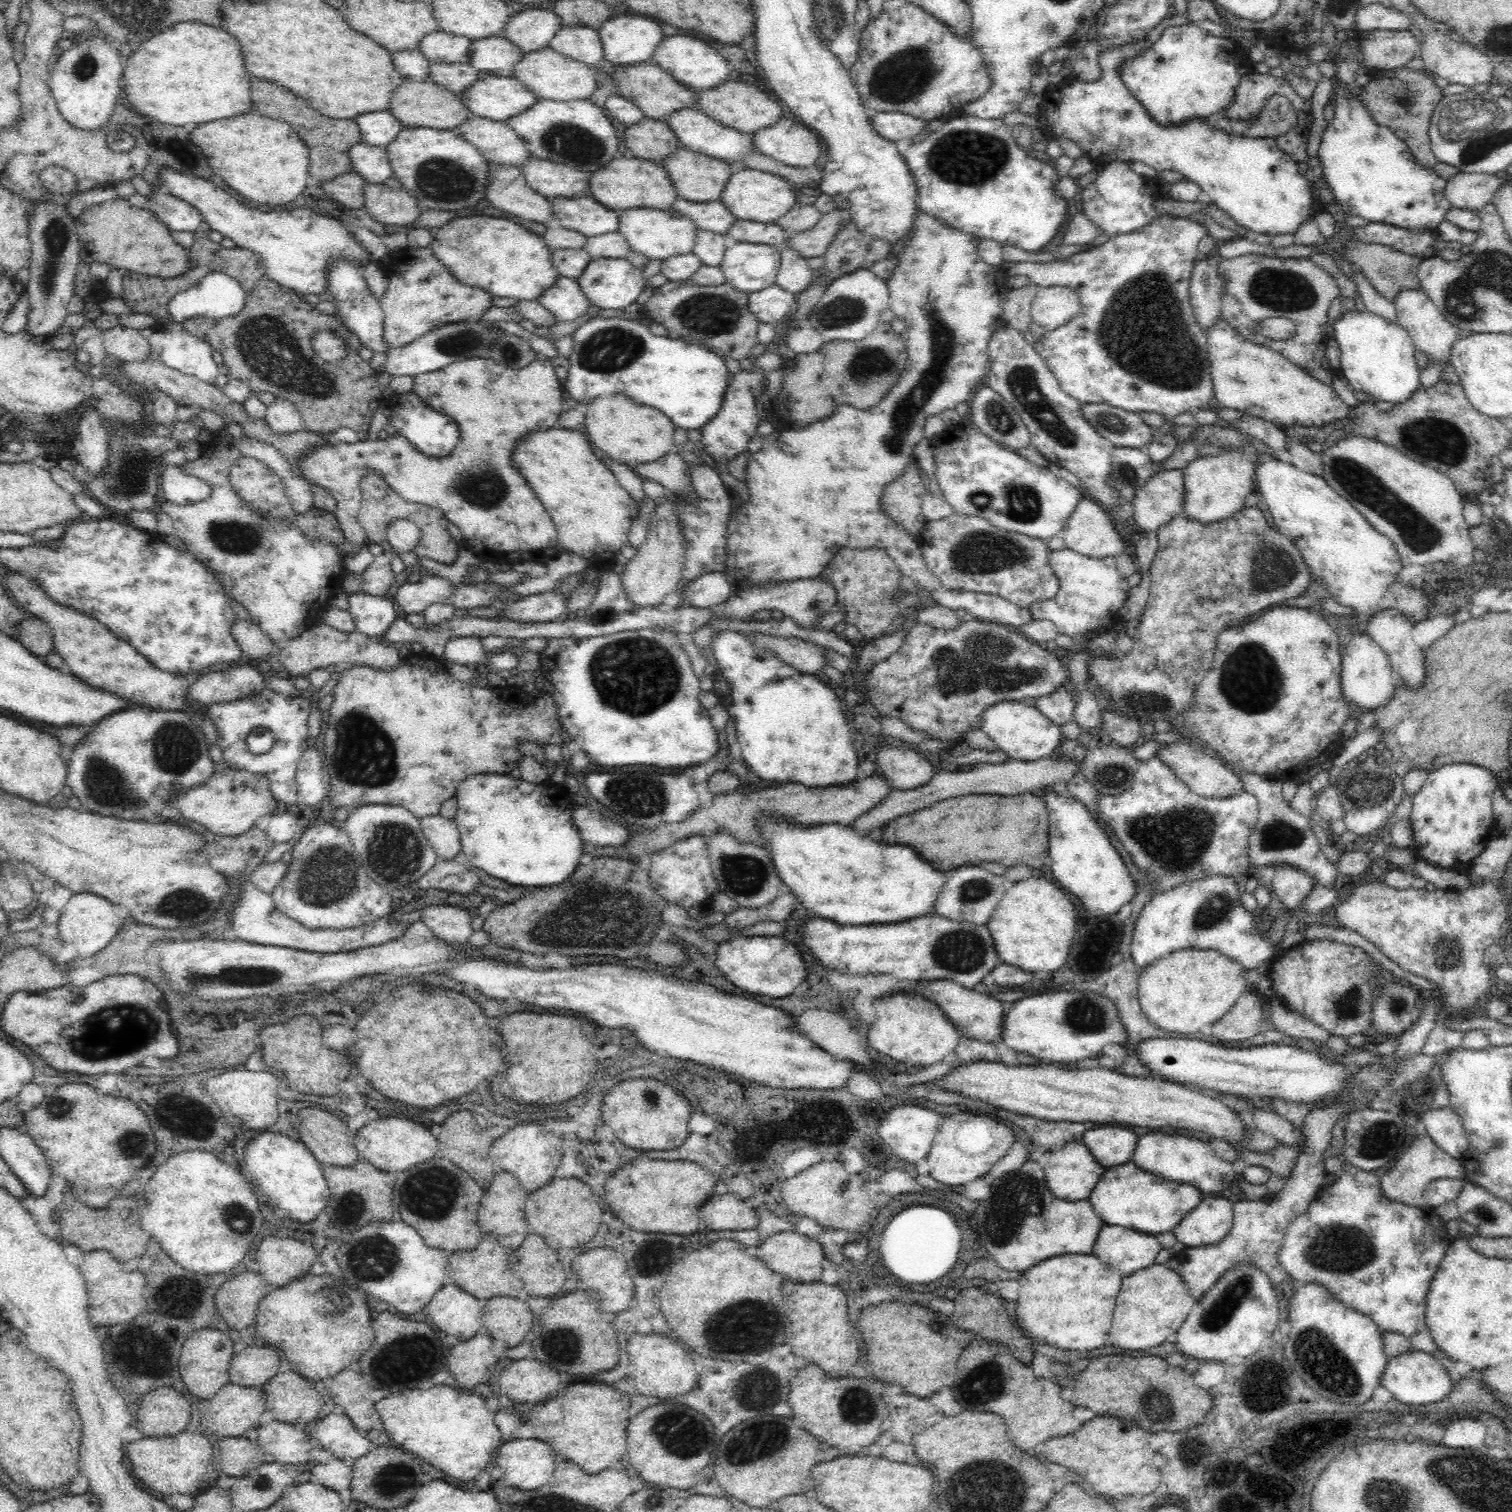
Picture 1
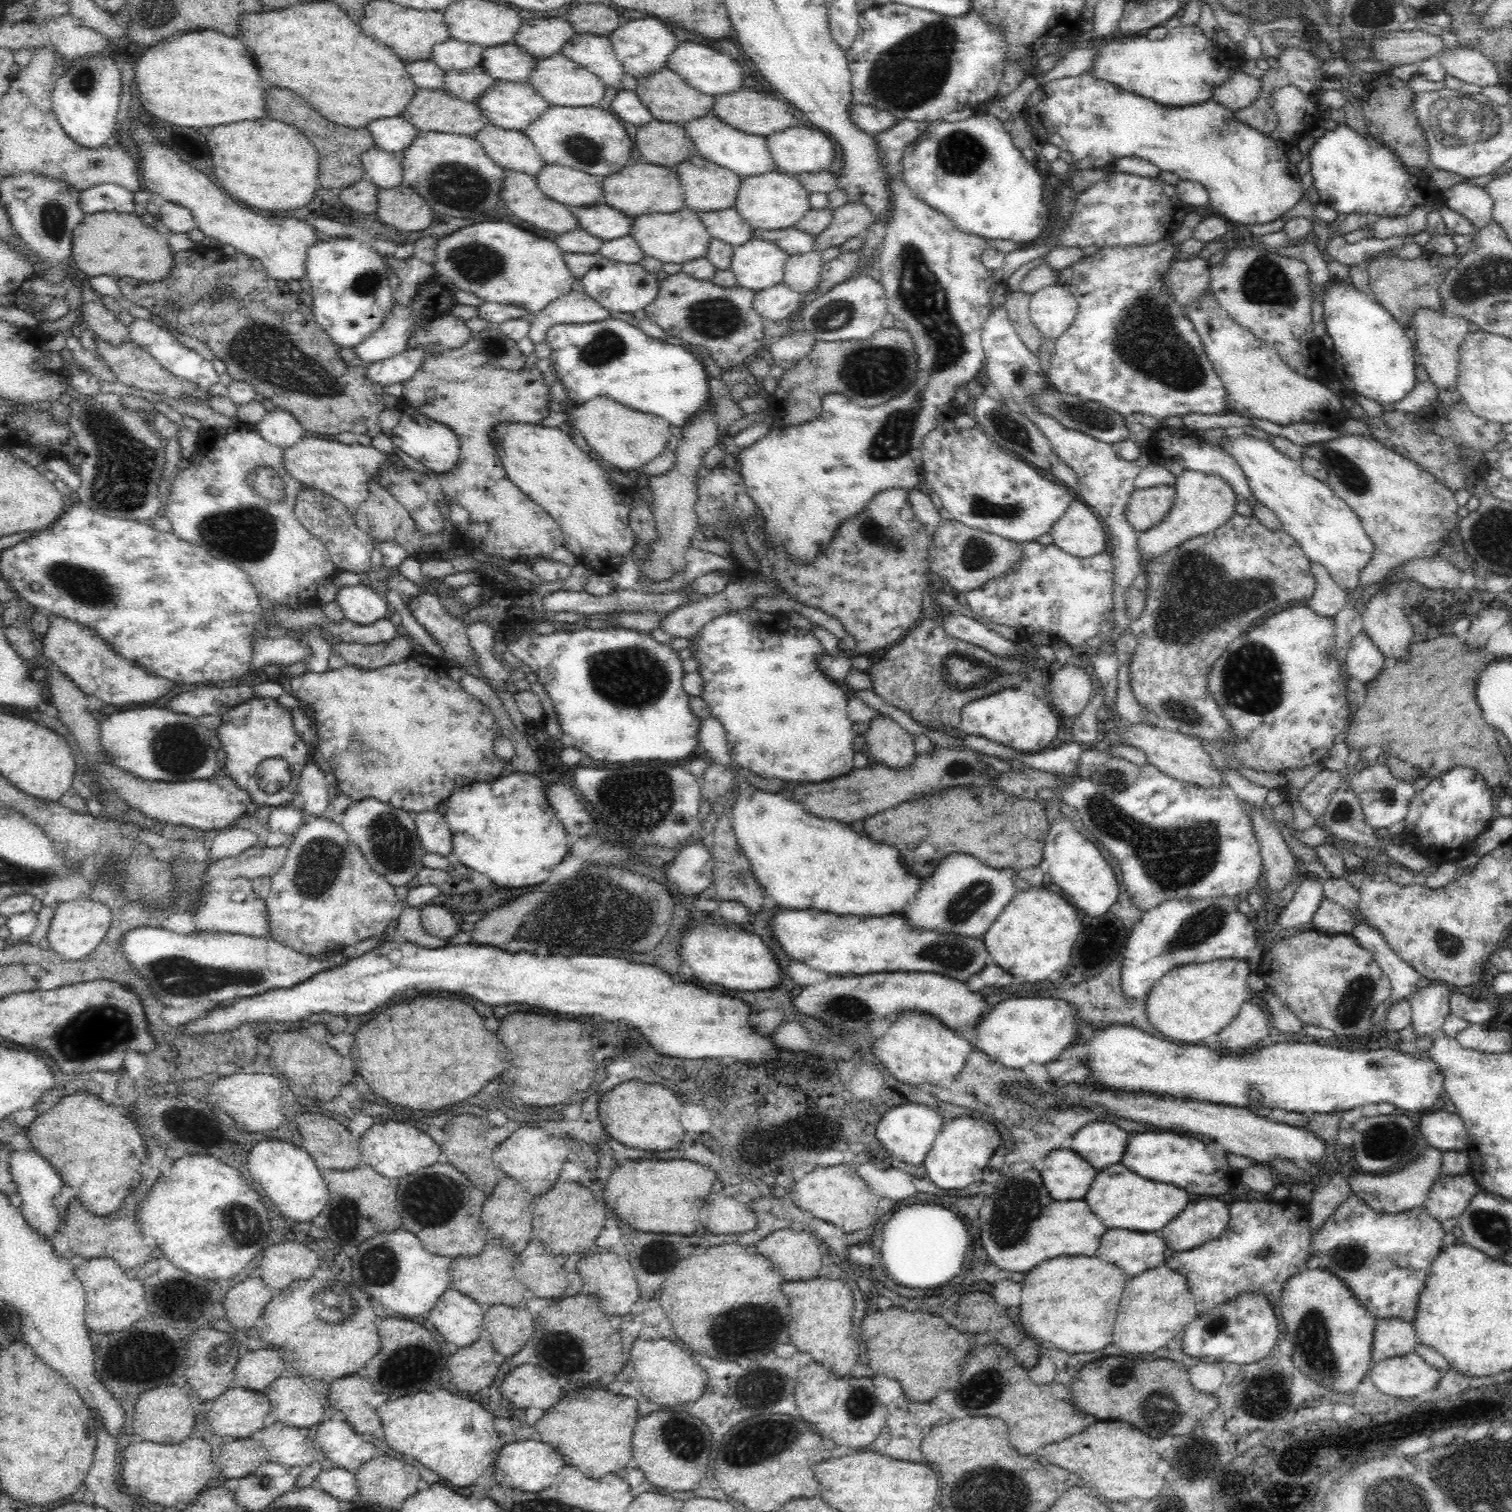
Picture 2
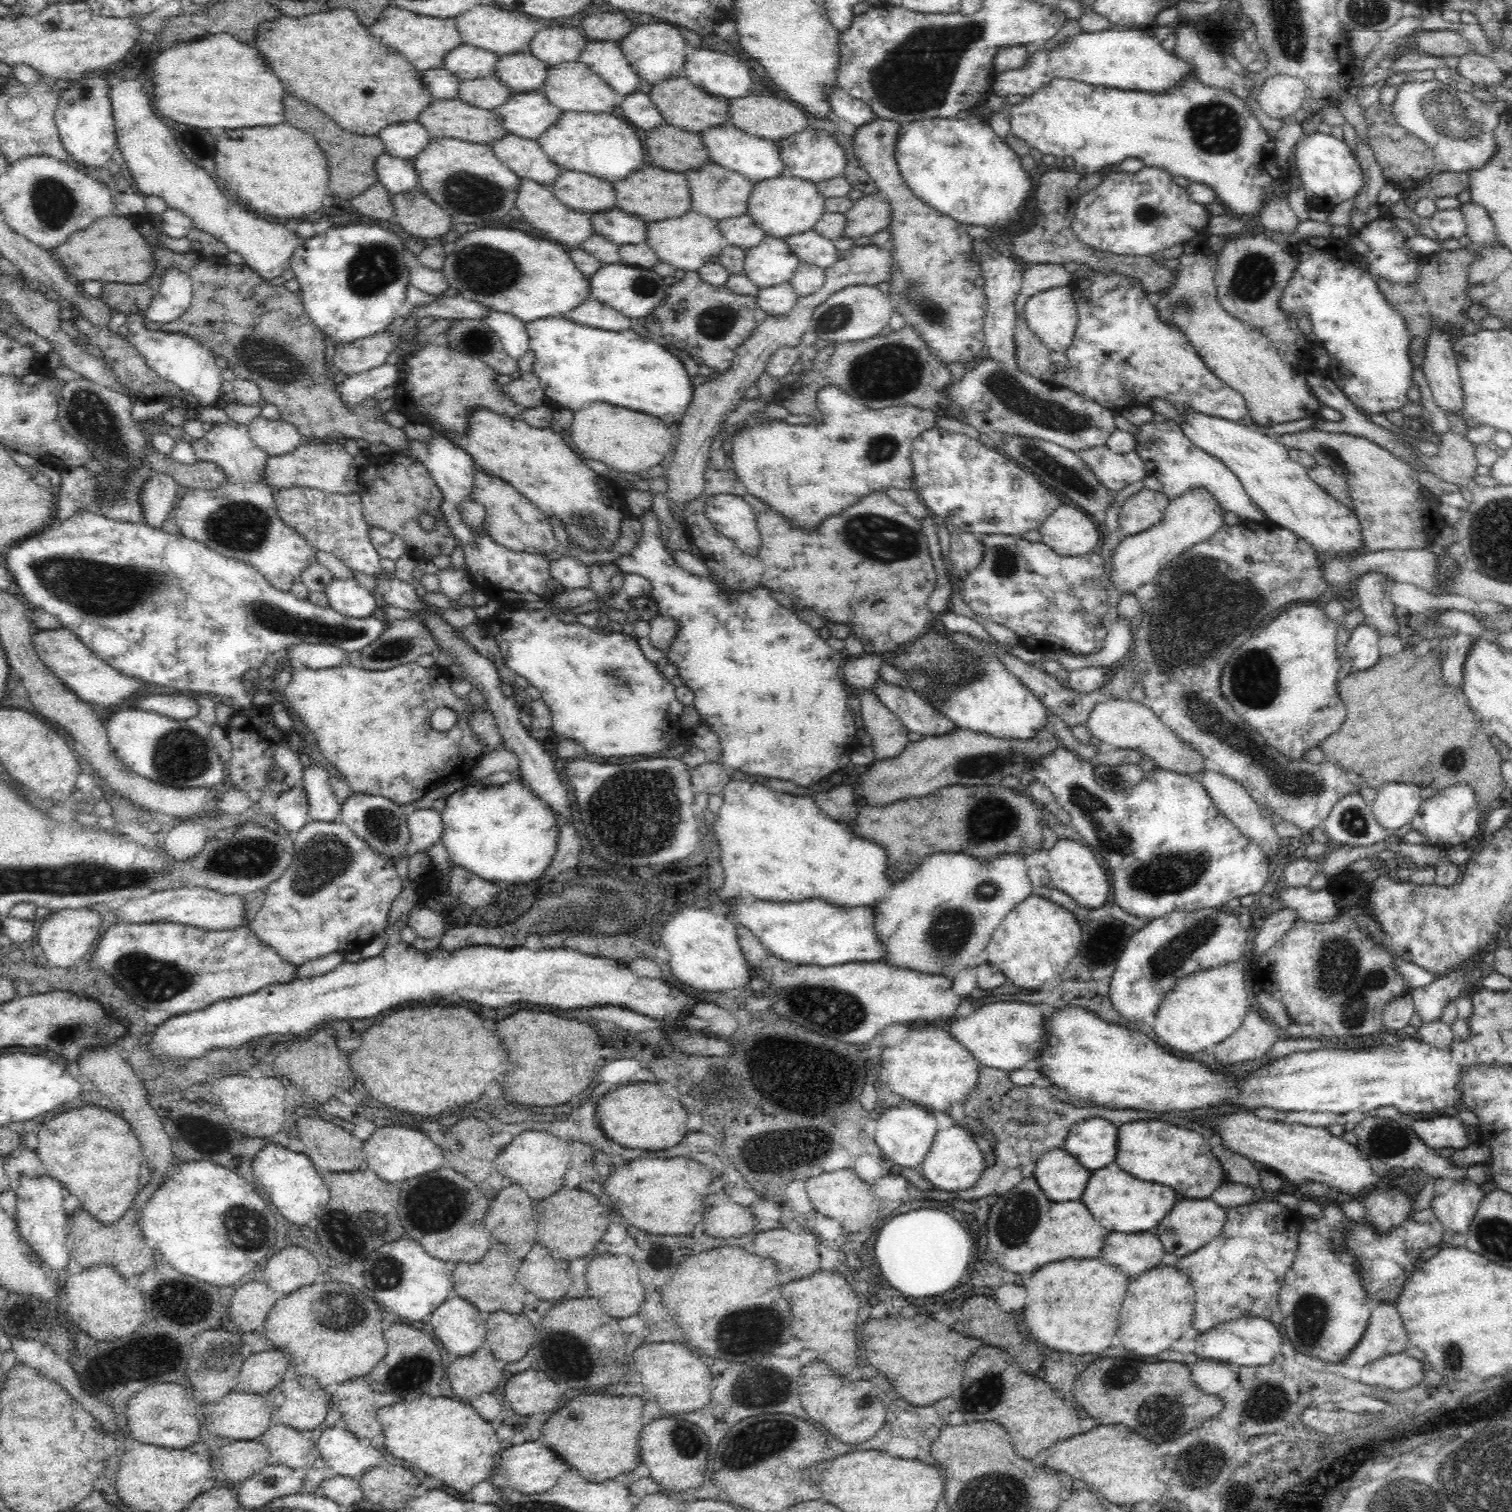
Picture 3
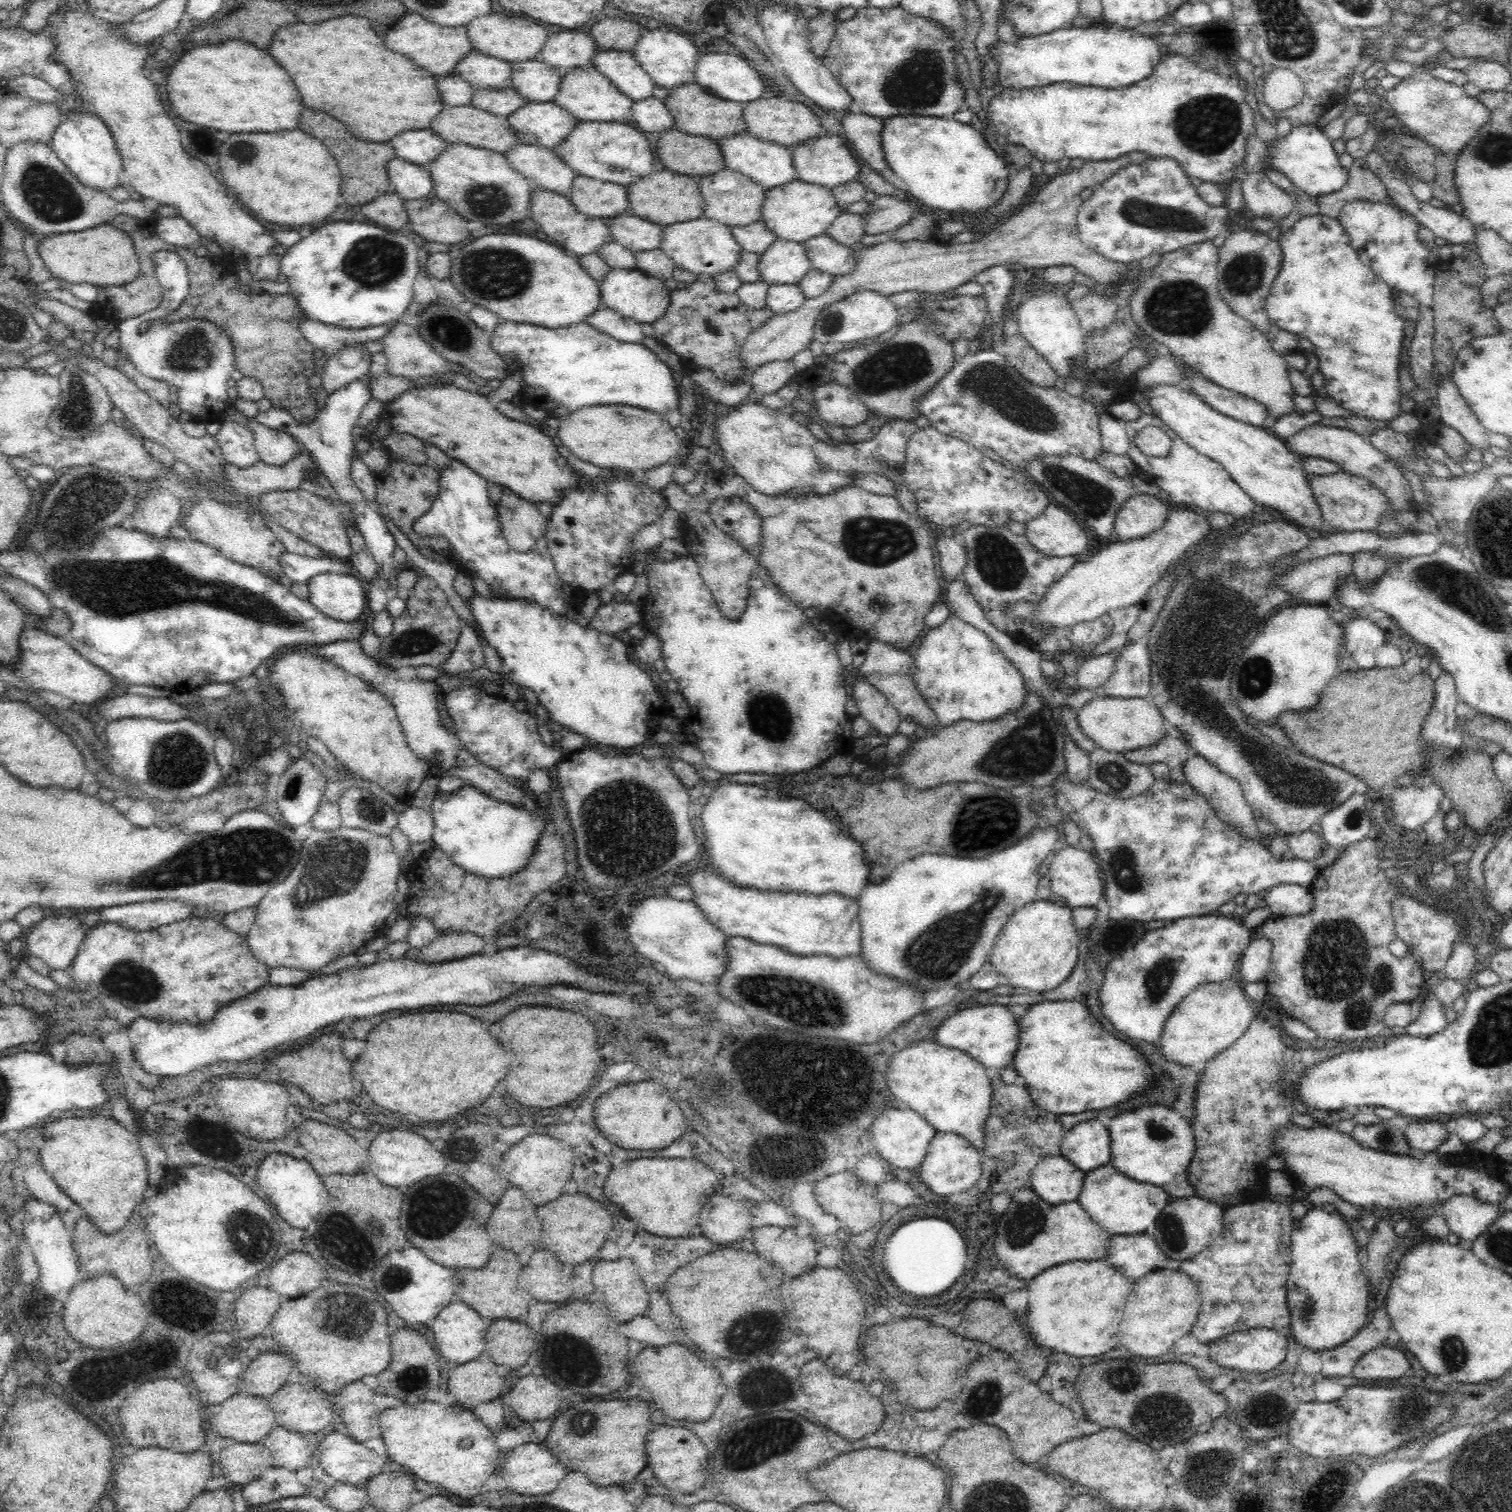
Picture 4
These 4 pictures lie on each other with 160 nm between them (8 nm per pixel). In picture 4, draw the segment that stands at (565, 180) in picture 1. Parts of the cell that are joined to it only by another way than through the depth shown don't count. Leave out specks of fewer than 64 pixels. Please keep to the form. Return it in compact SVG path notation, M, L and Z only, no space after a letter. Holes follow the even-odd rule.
M576 175L570 202L582 214L592 218L609 219L629 210L627 187Z

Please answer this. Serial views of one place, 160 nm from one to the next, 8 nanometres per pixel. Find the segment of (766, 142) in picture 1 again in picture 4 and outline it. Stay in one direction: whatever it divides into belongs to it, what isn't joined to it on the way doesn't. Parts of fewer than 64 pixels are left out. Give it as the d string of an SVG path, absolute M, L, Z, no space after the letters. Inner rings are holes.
M822 134L820 137L808 139L798 143L790 149L793 156L793 165L797 179L802 182L809 182L813 185L824 186L833 189L834 187L856 181L861 165L852 156L850 148L844 143L840 135Z

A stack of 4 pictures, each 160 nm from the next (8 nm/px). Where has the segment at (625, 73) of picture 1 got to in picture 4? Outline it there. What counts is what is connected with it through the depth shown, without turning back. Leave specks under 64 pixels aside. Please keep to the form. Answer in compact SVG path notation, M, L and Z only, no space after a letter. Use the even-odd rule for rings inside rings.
M696 82L669 89L669 95L663 103L672 113L675 127L686 134L718 140L747 130L743 103L717 97Z

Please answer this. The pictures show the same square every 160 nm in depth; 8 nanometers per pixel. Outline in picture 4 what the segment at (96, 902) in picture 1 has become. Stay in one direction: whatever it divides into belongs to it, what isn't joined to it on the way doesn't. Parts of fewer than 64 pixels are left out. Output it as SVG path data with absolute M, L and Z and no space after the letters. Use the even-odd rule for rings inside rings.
M44 918L28 930L26 936L26 948L30 956L42 959L54 970L65 970L76 958L76 952L80 948L80 942L84 940L86 928L76 918Z

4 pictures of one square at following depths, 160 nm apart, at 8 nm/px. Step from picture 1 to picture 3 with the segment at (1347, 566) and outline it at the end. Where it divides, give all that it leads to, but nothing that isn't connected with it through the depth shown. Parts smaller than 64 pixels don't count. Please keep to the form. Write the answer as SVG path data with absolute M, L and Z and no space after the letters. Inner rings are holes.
M1173 404L1179 411L1180 429L1182 433L1203 452L1220 459L1228 470L1232 471L1242 483L1246 494L1252 502L1261 508L1266 518L1276 524L1292 530L1296 536L1303 538L1308 544L1313 546L1320 559L1326 555L1344 556L1344 554L1356 554L1364 549L1362 533L1360 533L1360 523L1356 514L1352 513L1346 505L1336 501L1330 493L1326 493L1320 485L1317 485L1307 473L1305 466L1299 462L1294 462L1290 458L1288 449L1278 443L1275 437L1268 436L1263 428L1259 428L1248 421L1229 421L1225 418L1218 418L1196 412L1191 408Z

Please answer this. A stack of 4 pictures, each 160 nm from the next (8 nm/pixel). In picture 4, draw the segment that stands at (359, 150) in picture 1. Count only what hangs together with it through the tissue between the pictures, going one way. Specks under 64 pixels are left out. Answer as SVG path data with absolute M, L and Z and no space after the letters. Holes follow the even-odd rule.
M392 158L387 164L389 181L403 200L416 200L435 194L434 183L427 166L402 158Z

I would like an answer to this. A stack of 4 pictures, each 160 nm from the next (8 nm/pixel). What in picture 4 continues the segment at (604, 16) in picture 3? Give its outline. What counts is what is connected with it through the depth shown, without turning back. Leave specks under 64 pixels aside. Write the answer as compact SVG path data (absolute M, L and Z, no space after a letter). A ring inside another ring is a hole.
M614 14L596 22L591 28L590 35L600 51L632 52L634 45L639 41L641 32L640 24L620 18L620 14Z

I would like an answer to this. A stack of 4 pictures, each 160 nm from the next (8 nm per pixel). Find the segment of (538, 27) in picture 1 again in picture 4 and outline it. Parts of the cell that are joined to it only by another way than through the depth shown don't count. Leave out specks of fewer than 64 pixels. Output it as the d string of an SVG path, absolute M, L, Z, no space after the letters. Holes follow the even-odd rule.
M551 29L539 59L563 75L592 66L592 57L597 52L597 43L590 34L569 29Z

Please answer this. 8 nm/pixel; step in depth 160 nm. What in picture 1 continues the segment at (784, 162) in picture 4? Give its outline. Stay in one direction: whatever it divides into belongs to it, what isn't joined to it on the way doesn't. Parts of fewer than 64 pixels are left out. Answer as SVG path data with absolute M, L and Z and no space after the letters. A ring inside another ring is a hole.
M696 107L678 110L678 112L672 113L666 121L682 146L688 150L724 160L726 163L742 162L746 155L756 151L753 134L742 133L721 122L716 122Z

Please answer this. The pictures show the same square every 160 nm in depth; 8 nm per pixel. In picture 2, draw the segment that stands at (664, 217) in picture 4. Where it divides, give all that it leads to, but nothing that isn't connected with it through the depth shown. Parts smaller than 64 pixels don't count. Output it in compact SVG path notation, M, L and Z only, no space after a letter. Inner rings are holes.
M643 159L636 164L626 165L620 172L603 177L601 185L603 202L631 217L654 213L670 214L684 206L683 189L675 169L648 163Z

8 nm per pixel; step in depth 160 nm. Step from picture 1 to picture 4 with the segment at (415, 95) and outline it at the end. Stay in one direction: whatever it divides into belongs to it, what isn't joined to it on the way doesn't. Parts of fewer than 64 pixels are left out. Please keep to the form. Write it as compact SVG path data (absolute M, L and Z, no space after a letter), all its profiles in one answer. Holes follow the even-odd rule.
M471 105L447 106L432 121L431 129L448 143L482 147L503 155L513 146L522 143L516 129L511 127L507 117L496 116Z

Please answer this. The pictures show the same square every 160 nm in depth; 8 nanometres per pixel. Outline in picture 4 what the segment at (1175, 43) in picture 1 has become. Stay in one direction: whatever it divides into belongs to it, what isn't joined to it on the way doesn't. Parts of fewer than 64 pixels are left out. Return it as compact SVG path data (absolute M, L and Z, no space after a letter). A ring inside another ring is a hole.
M1104 22L1084 28L1071 25L1032 36L1020 34L1014 42L998 39L989 49L998 67L998 83L1010 88L1032 88L1053 82L1104 88L1130 86L1146 78L1165 54L1154 36Z

